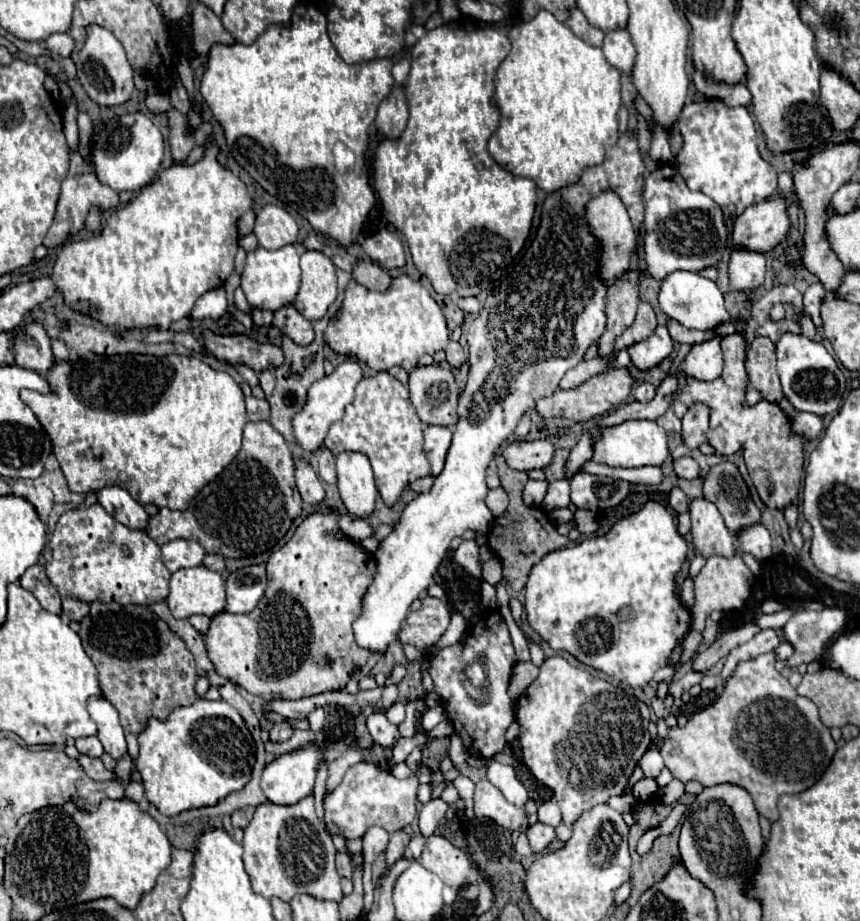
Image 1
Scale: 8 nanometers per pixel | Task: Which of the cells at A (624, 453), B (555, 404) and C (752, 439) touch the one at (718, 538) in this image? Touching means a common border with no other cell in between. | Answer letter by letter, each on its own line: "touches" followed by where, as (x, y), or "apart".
A: apart
B: apart
C: apart

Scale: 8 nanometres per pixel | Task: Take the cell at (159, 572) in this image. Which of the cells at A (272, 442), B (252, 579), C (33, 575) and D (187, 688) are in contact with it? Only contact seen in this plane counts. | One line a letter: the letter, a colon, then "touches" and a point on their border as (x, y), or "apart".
A: touches (153, 539)
B: apart
C: touches (51, 581)
D: touches (120, 603)

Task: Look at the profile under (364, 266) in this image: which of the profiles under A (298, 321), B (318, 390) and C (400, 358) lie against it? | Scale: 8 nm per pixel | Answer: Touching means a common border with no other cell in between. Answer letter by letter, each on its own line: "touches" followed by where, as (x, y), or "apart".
A: apart
B: apart
C: touches (371, 289)

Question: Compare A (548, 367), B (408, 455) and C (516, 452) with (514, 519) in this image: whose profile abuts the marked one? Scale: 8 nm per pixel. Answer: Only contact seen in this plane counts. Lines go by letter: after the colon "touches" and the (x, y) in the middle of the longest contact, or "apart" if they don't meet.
A: touches (490, 527)
B: apart
C: touches (509, 465)

